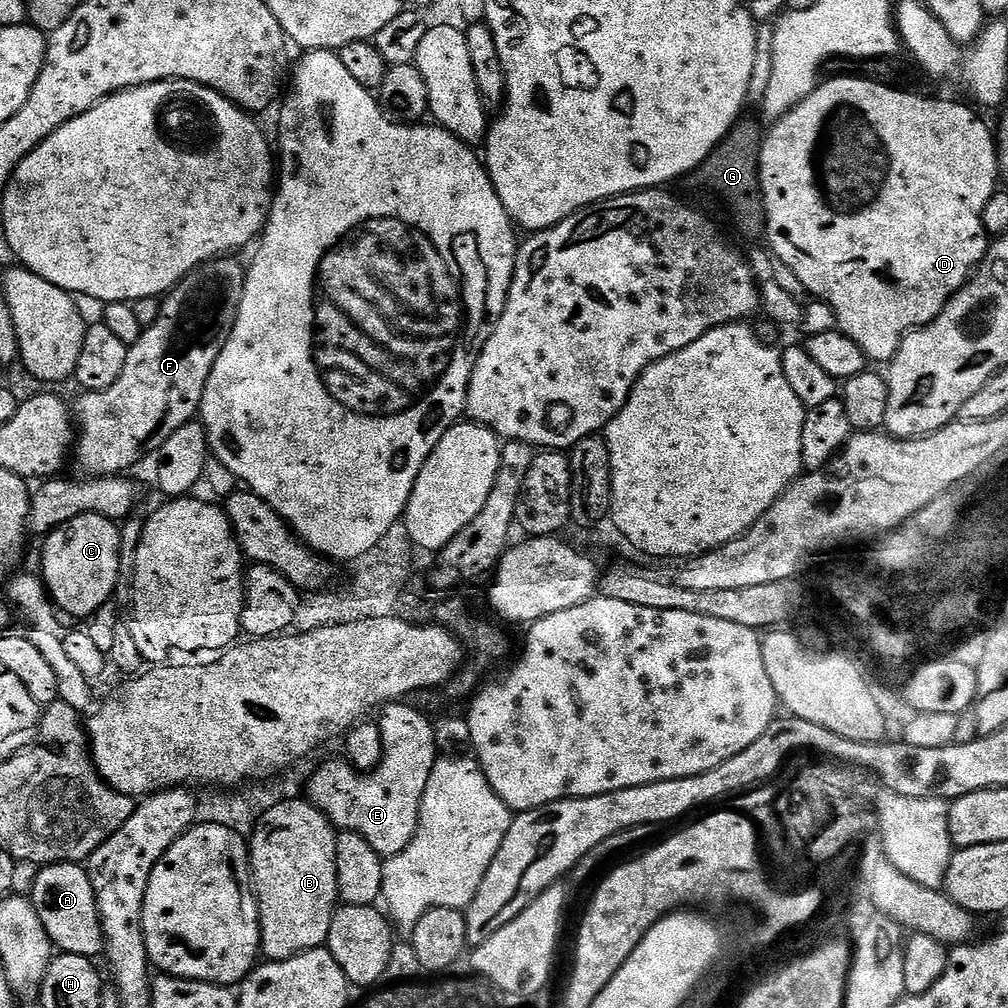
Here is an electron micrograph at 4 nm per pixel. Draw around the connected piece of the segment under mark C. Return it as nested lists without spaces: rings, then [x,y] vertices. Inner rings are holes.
[[[84,512],[81,516],[70,518],[64,524],[57,524],[43,537],[44,553],[40,556],[40,568],[44,585],[53,604],[65,617],[95,617],[104,603],[111,601],[118,582],[120,562],[120,529],[117,521],[97,512]]]

